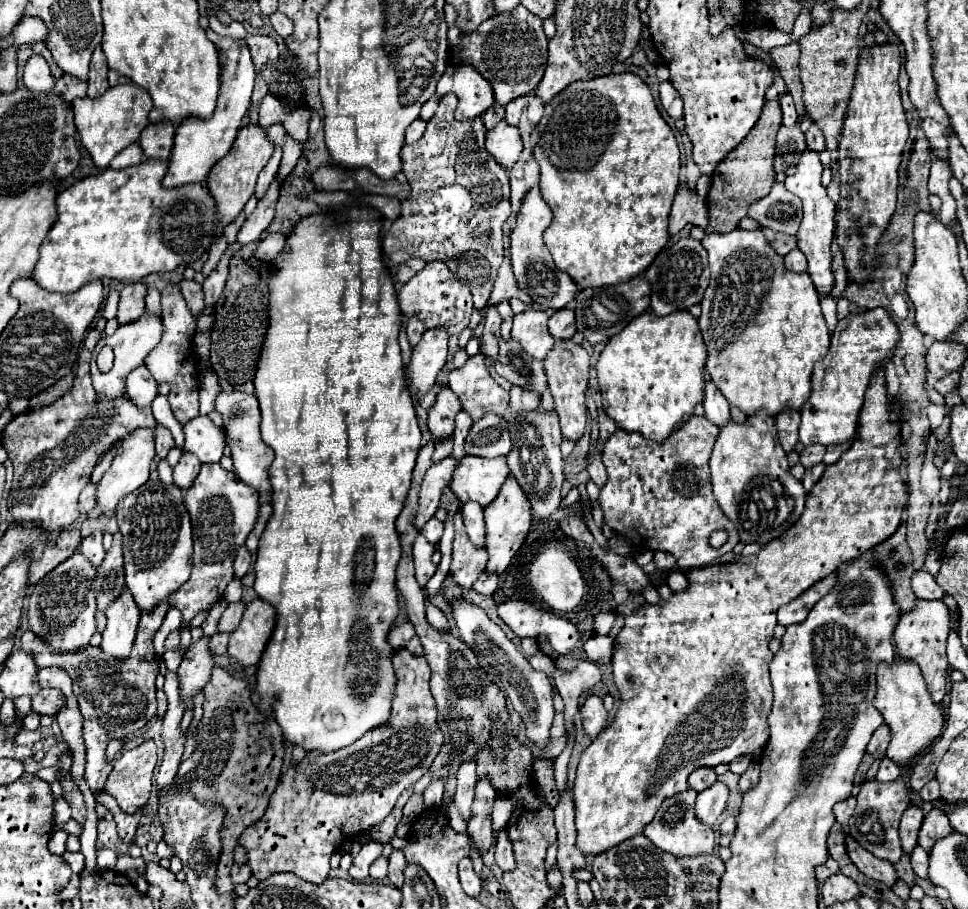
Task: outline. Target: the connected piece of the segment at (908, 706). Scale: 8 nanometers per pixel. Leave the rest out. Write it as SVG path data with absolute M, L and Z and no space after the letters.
M899 654L891 664L881 662L877 666L877 694L873 698L873 704L883 714L887 726L891 728L887 756L899 762L901 766L911 764L911 760L923 754L929 748L929 744L941 734L943 714L931 700L923 676L919 674L919 666L915 666L915 662L911 660L901 658Z

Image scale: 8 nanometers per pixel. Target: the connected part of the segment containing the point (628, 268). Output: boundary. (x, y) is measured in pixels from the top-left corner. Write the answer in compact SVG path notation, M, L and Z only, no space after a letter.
M611 74L611 76L601 76L593 78L587 82L575 82L563 90L563 94L557 94L549 104L545 104L545 114L537 126L537 144L533 148L533 156L539 162L541 168L541 194L543 200L549 204L553 210L553 222L545 230L545 244L555 260L555 266L563 272L567 272L581 288L597 288L597 286L611 286L625 282L627 278L639 276L647 266L653 262L655 254L667 244L669 232L669 212L673 198L677 194L679 186L679 170L681 170L681 160L679 160L679 146L675 140L675 134L671 126L663 120L659 114L655 100L651 96L651 90L647 84L637 76L637 74Z

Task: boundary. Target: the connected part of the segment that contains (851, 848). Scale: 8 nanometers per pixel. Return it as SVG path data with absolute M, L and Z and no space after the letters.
M845 836L845 844L847 844L847 854L849 854L851 862L853 862L865 876L869 876L869 878L873 878L873 880L879 880L879 882L883 882L883 884L887 884L887 886L891 886L891 884L895 882L897 874L895 874L891 862L883 862L881 858L875 858L871 852L863 850L863 848L855 842L855 838L851 838L851 836Z

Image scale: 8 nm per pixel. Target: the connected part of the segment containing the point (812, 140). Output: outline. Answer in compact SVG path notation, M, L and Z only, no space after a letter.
M813 122L811 126L809 126L809 130L805 132L805 140L807 140L807 144L813 148L813 150L823 150L825 148L825 136L823 136L823 132L821 132L821 128Z

